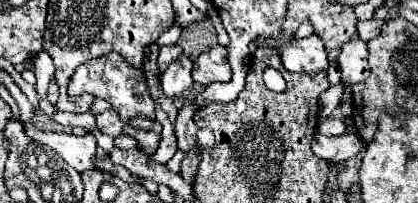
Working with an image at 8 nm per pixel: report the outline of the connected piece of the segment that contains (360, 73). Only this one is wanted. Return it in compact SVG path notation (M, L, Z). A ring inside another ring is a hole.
M354 38L342 46L342 52L338 56L340 60L340 70L342 70L342 82L346 82L346 92L344 92L344 102L352 102L350 94L350 84L364 82L370 76L368 68L368 50L366 42L360 38Z

